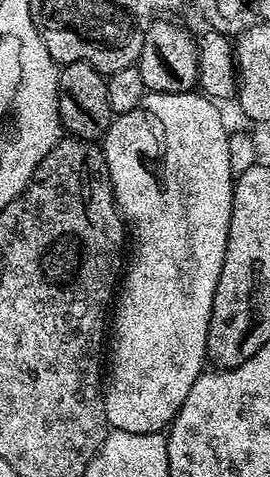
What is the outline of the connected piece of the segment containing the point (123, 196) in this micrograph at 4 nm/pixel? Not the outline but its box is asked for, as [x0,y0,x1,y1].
[104,92,234,434]

